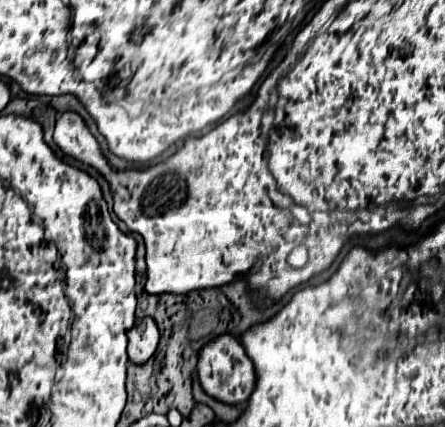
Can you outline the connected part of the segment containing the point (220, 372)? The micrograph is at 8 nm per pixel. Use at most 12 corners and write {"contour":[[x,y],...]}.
{"contour":[[233,336],[199,350],[203,390],[227,404],[253,392],[255,368]]}

